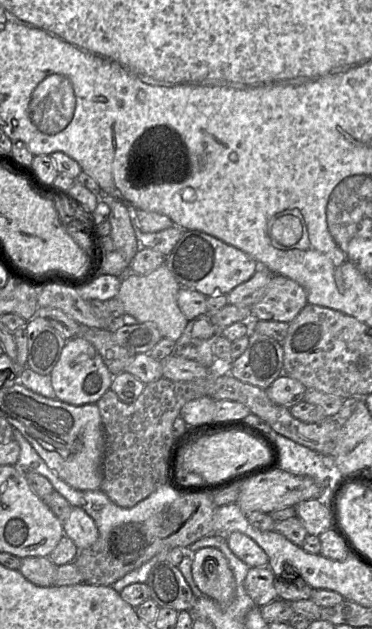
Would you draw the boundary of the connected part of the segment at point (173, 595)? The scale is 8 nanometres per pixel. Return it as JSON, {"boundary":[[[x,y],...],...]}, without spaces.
{"boundary":[[[167,560],[154,565],[146,581],[152,598],[159,607],[170,607],[178,612],[191,611],[196,597],[179,570]]]}

